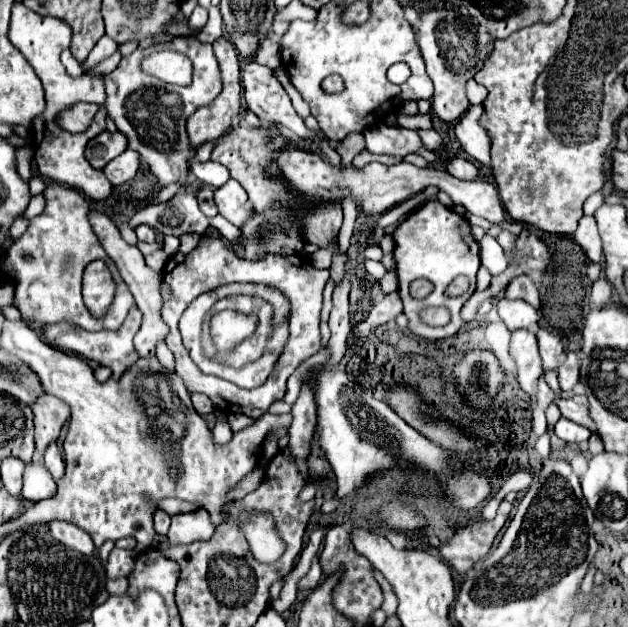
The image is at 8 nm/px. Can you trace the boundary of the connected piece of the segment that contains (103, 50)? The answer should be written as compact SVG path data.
M104 35L98 43L96 43L96 47L92 49L92 53L88 55L88 61L82 65L82 69L84 71L88 71L90 67L94 67L96 63L100 63L102 59L106 59L106 57L110 57L114 51L116 51L116 41L114 39L110 39L108 35Z

